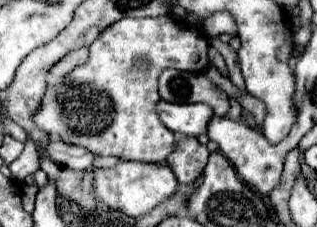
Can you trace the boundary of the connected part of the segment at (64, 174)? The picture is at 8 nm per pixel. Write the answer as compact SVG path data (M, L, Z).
M42 161L40 169L46 171L46 175L50 179L56 181L60 197L74 201L76 205L80 205L86 211L94 211L96 201L92 197L92 173L72 171L62 165L58 167L56 163L50 163L50 161Z

